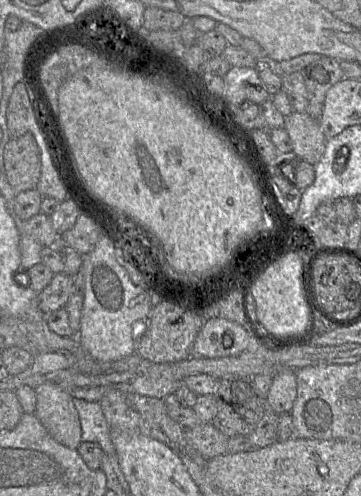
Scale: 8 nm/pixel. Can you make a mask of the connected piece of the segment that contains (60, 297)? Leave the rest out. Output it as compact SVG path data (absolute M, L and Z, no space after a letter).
M57 273L51 282L37 295L37 307L44 314L63 308L72 292L73 277L67 273Z

